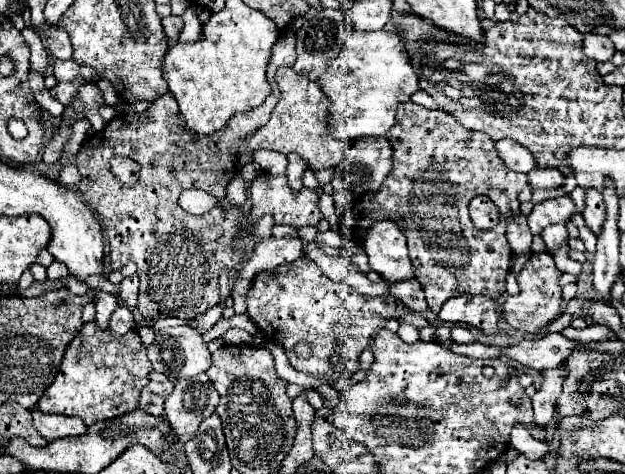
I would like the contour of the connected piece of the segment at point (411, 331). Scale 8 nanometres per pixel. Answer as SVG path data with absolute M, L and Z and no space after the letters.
M400 324L398 336L400 336L404 342L416 342L416 340L418 340L418 328L416 328L416 326L408 326L408 324Z

